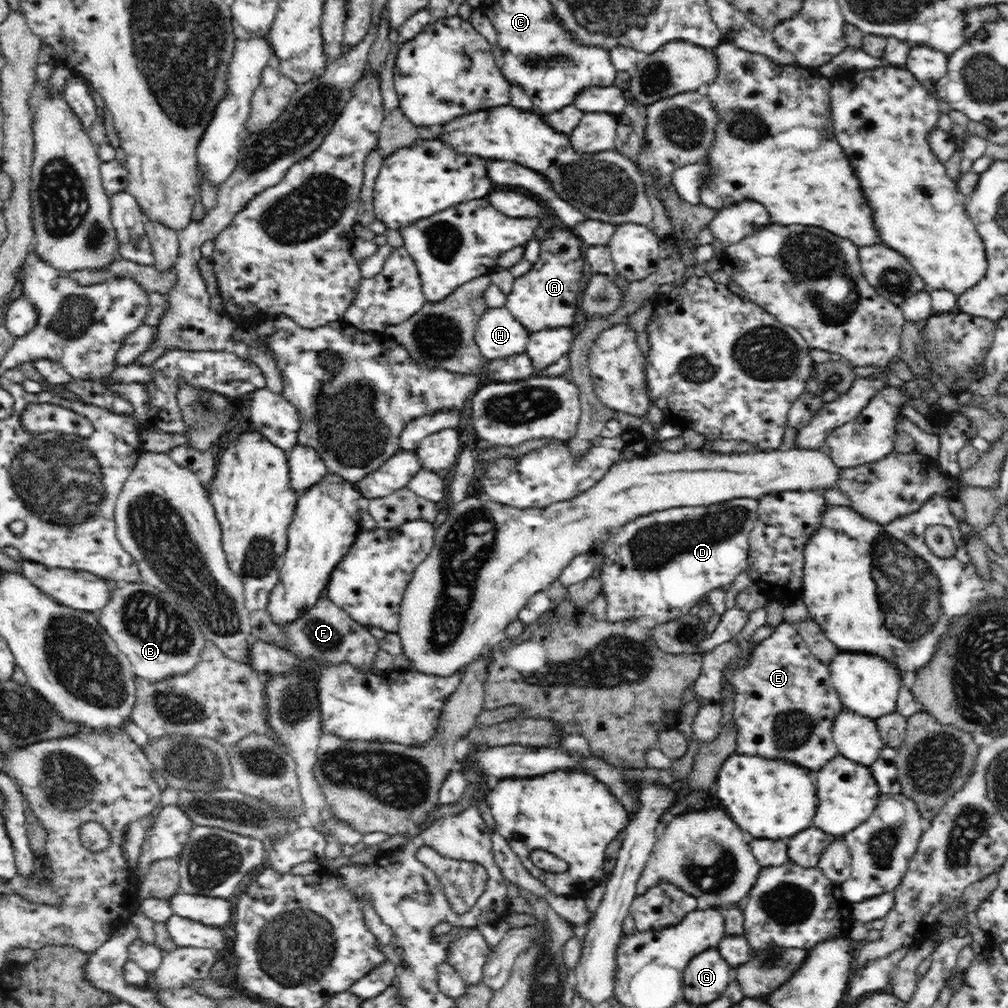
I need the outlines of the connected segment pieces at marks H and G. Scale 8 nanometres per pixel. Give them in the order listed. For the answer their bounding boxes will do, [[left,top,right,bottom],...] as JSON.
[[475,308,529,362],[682,949,733,1007]]

